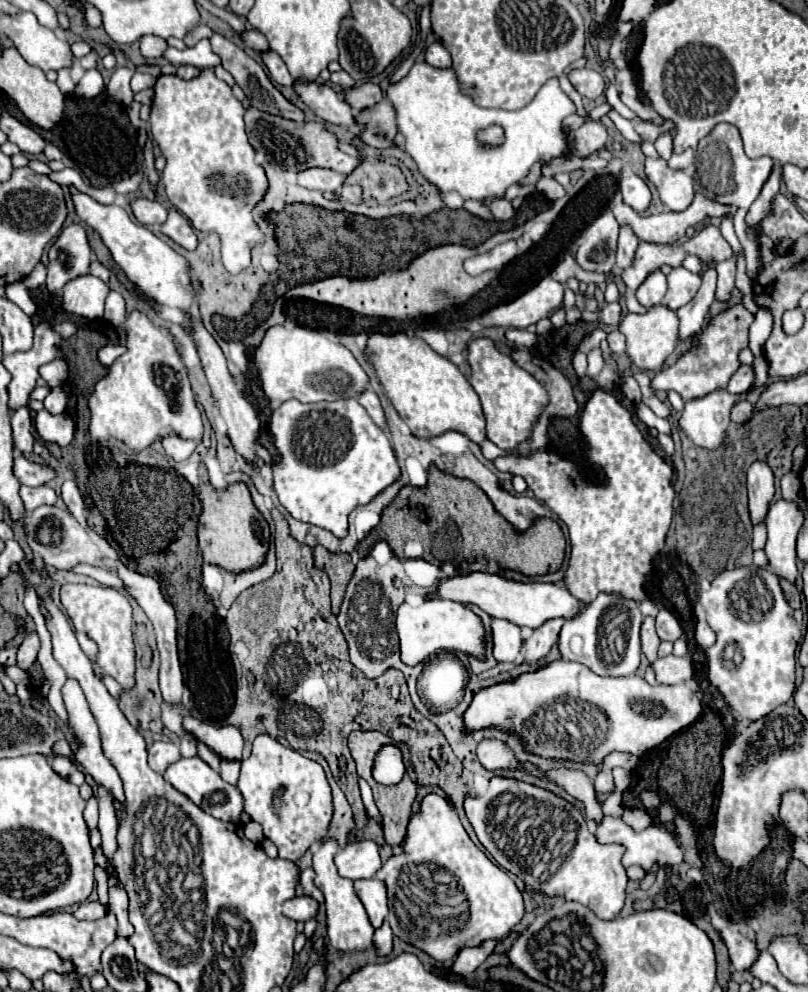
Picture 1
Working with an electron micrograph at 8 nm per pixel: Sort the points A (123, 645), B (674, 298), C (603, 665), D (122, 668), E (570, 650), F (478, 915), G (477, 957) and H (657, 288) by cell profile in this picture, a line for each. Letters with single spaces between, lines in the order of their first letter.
A D
B
C E
F
G
H

